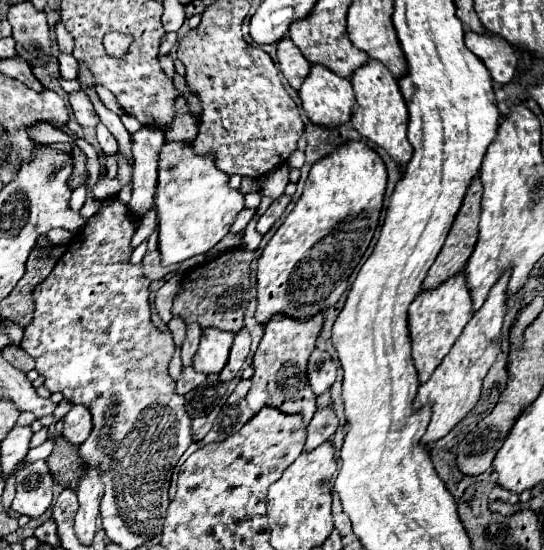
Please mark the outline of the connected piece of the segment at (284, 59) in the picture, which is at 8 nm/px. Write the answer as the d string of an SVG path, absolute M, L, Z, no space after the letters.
M279 40L277 42L277 60L279 60L279 68L283 72L283 76L289 80L289 84L299 90L301 82L307 78L311 64L305 60L305 56L301 54L301 50L289 40Z

